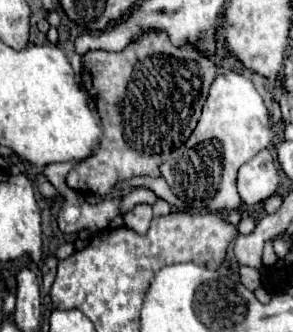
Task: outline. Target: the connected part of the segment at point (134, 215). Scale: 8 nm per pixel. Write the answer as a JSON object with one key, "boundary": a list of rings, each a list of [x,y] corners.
{"boundary":[[[138,204],[134,210],[124,214],[124,222],[134,232],[146,234],[150,228],[150,222],[152,222],[152,206],[150,204]]]}

